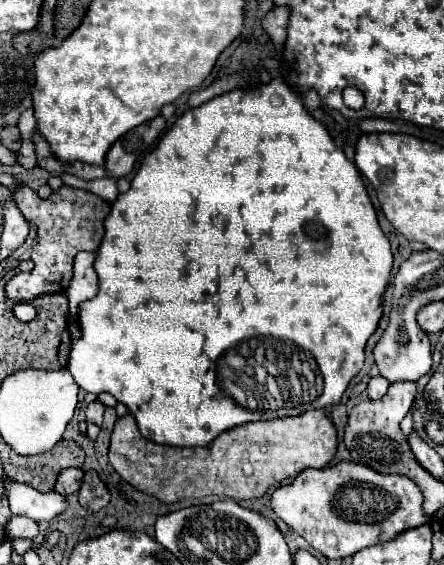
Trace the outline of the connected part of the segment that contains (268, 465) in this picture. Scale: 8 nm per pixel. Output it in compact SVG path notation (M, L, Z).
M308 410L294 418L248 422L248 424L236 426L234 430L224 432L212 444L202 446L202 448L174 448L174 446L162 446L162 444L150 442L140 434L134 416L128 414L124 418L118 418L114 426L108 458L114 470L128 484L168 504L184 500L184 498L202 498L210 494L226 496L232 500L248 500L248 498L264 496L270 486L280 484L284 480L292 480L306 468L326 468L336 454L336 446L338 446L336 428L324 410Z

